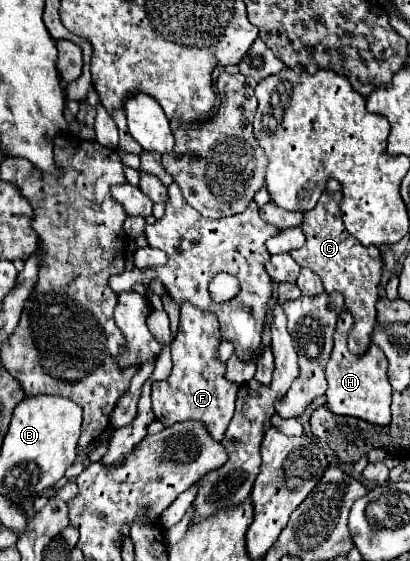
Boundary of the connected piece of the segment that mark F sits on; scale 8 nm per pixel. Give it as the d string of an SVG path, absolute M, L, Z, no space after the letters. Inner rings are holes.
M185 302L181 306L181 322L179 332L171 342L173 354L173 370L167 380L153 382L153 412L155 418L165 426L173 426L183 420L199 420L207 426L209 436L215 442L221 442L225 430L233 418L237 386L225 380L225 364L217 358L219 346L219 322L213 314L197 310L193 304Z

